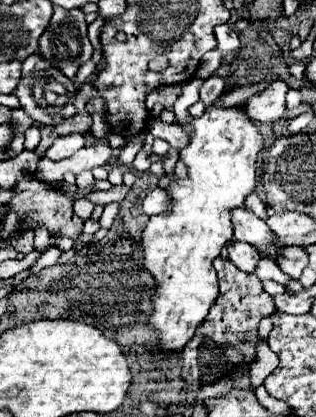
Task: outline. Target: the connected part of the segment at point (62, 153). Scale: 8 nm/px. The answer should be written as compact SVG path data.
M69 133L65 137L59 137L51 147L49 151L45 153L45 157L51 159L51 161L61 161L61 159L67 159L71 157L75 151L79 151L81 147L85 147L85 133Z

